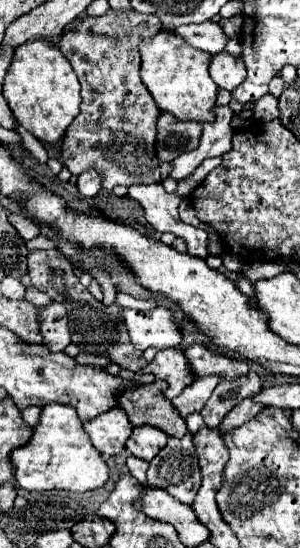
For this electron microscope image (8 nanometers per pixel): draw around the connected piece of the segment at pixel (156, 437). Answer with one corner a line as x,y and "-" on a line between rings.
144,425
144,427
134,427
128,443
126,443
126,449
138,457
138,459
144,459
144,461
152,461
158,451
166,445
168,441
168,435
150,427
150,425

